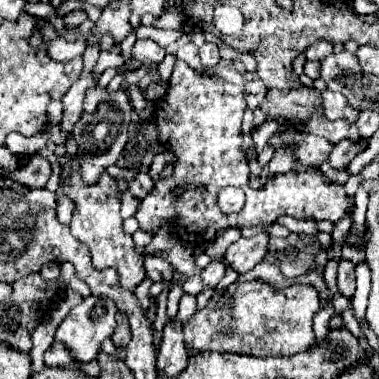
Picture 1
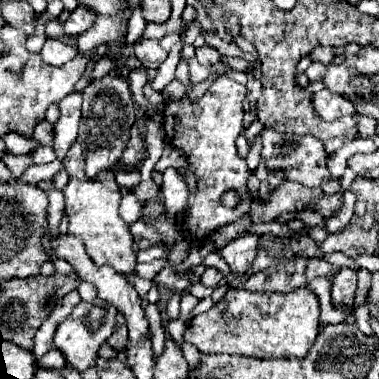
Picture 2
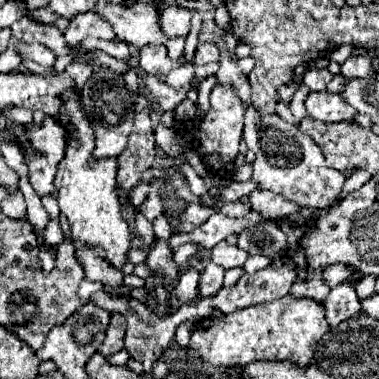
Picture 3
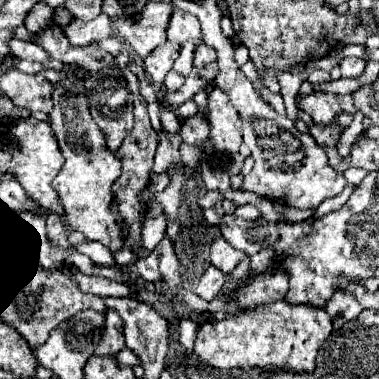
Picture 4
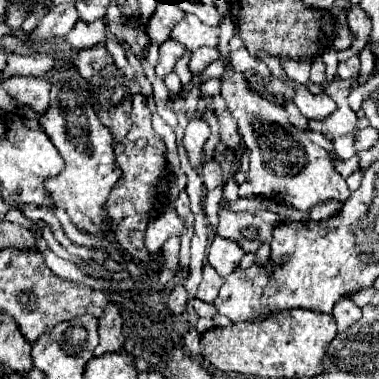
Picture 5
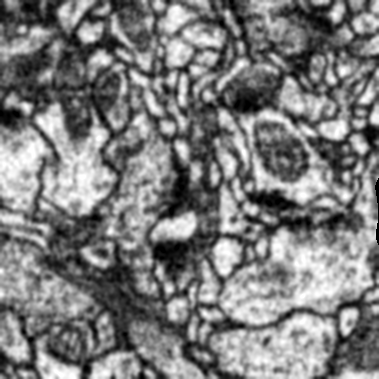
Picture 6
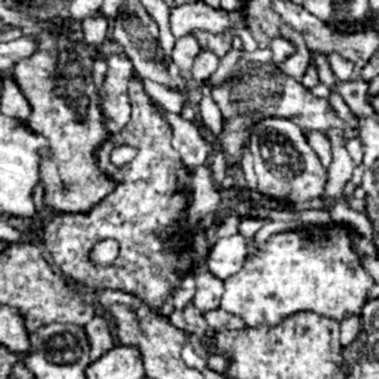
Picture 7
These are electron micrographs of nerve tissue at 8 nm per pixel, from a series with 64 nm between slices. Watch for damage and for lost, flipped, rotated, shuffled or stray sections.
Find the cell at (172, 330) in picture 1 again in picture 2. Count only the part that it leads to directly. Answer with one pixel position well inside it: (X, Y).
(171, 369)

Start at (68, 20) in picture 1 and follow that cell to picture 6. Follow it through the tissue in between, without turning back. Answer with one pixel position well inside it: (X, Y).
(92, 32)

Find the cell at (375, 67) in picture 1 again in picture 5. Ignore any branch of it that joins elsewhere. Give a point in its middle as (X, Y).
(349, 70)

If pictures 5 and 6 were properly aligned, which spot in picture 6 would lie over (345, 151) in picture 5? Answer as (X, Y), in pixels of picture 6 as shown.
(345, 151)

